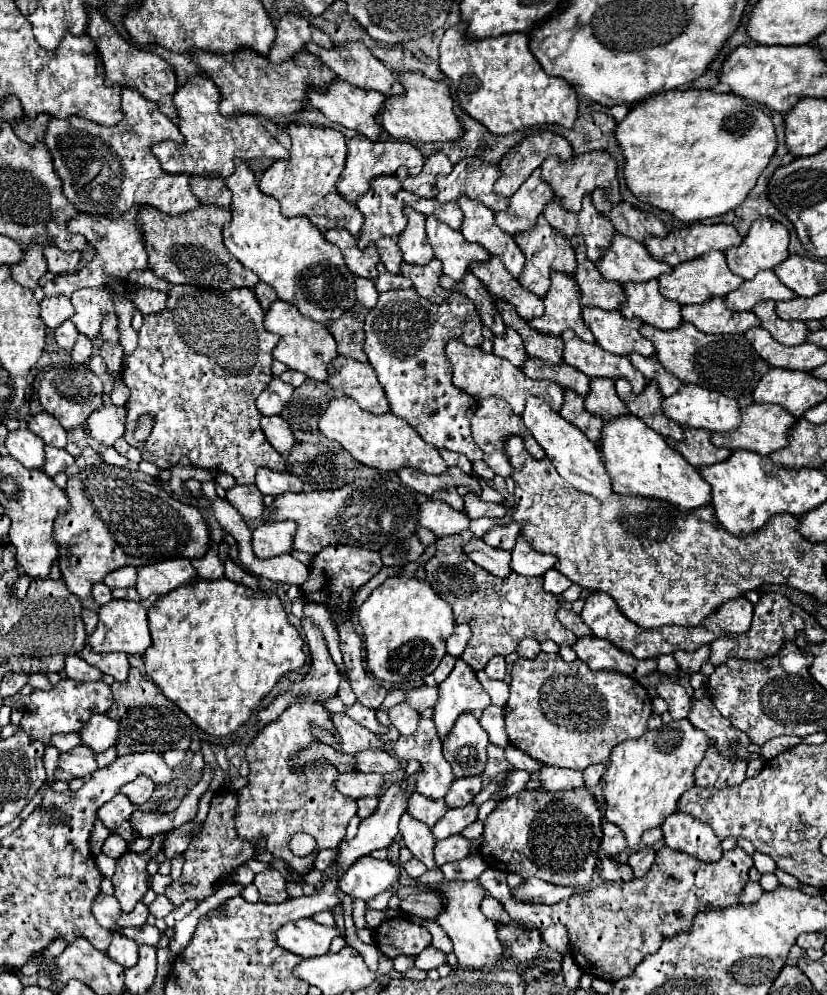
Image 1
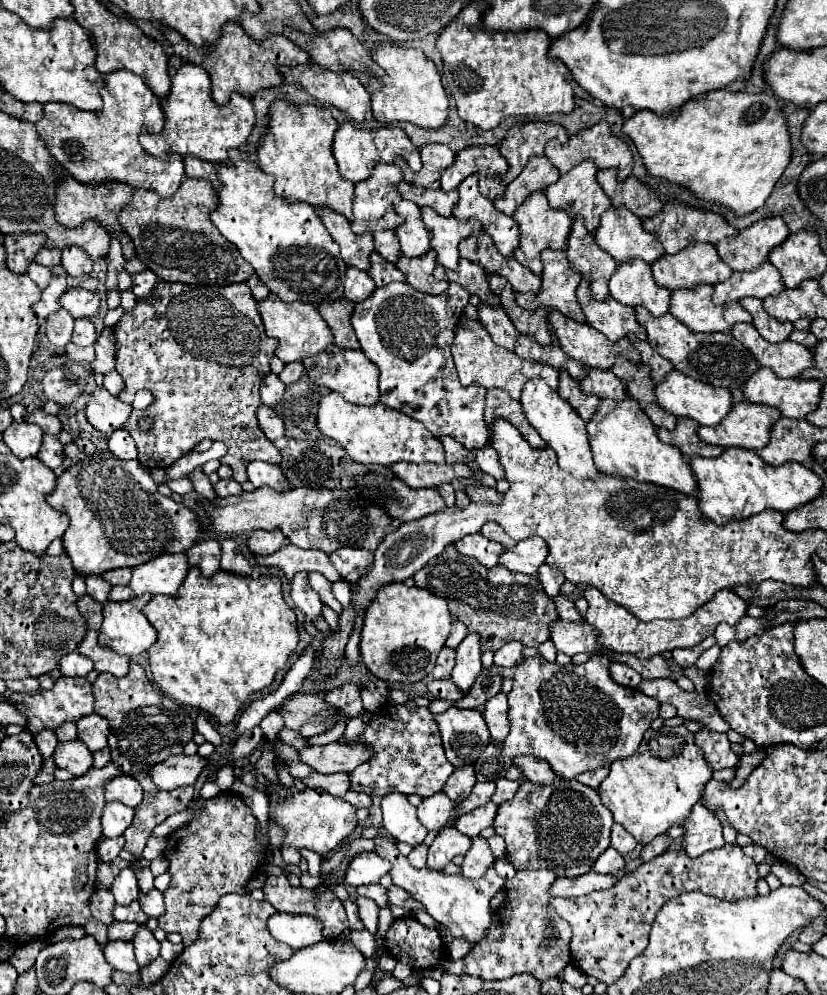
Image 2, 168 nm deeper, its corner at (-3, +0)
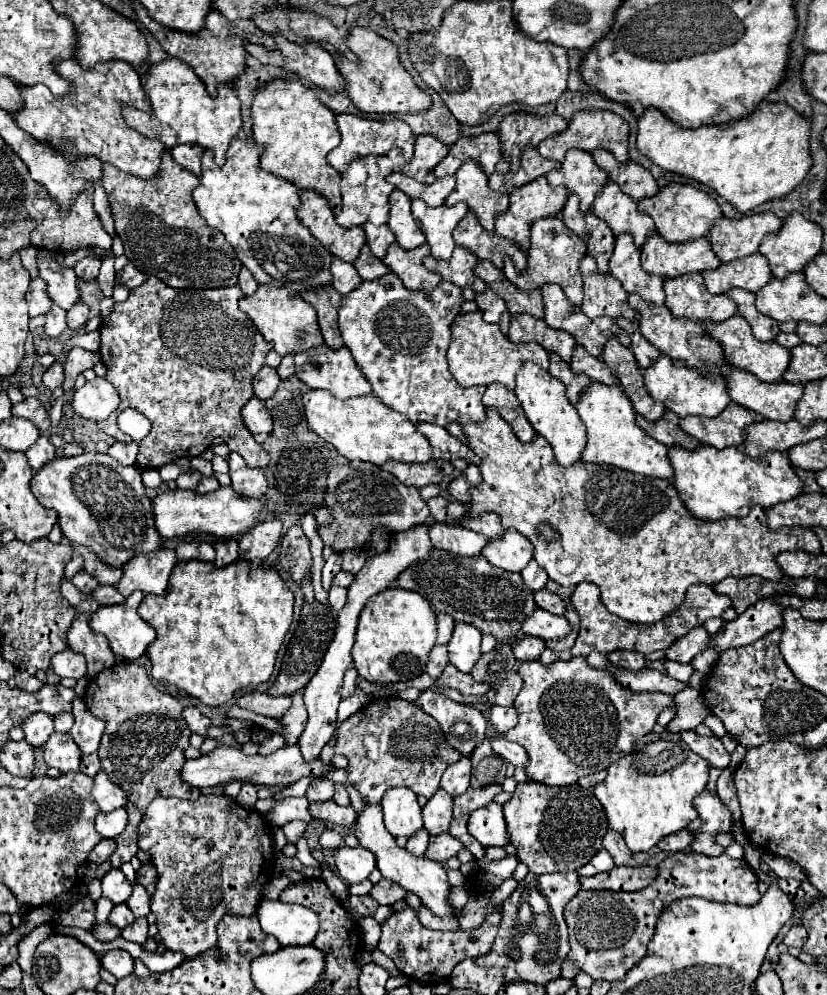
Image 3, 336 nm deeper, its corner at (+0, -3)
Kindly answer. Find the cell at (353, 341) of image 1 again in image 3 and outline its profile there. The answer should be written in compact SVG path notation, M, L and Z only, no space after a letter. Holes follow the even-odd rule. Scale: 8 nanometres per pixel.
M321 287L321 291L305 291L305 295L301 297L315 307L325 345L333 349L343 347L343 339L337 327L337 311L341 305L341 295L333 287Z

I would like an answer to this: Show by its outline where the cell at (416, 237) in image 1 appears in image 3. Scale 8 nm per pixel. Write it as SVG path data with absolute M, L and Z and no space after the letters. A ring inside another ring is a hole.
M395 189L389 195L389 205L391 205L391 215L389 215L387 225L395 233L397 243L403 249L415 249L415 247L423 245L425 235L411 215L411 199L403 191Z

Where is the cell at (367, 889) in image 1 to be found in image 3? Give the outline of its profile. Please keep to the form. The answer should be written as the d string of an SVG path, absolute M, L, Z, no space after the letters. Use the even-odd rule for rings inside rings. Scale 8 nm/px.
M339 847L333 853L339 877L345 883L359 883L375 869L375 857L365 847Z

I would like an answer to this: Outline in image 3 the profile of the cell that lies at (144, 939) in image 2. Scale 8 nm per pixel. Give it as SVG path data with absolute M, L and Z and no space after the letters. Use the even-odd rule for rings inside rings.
M139 917L139 919L133 921L133 925L121 929L121 937L127 939L127 941L133 941L133 943L139 943L141 945L147 939L147 925L149 925L147 919L145 917Z

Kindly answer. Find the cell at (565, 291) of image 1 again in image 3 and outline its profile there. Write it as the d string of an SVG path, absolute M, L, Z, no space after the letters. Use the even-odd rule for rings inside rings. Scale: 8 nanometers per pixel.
M561 215L555 217L545 217L539 221L531 223L531 235L529 235L529 255L527 255L527 269L525 273L517 273L513 261L505 259L505 267L503 273L505 277L521 291L533 291L533 289L541 289L545 283L557 283L565 295L569 297L569 301L573 305L581 305L581 273L579 273L579 261L585 255L585 241L571 233Z

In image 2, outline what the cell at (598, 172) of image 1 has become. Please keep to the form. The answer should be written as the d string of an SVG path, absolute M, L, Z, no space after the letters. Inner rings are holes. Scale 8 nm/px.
M600 122L596 126L592 126L590 130L584 130L584 132L578 132L576 136L570 138L570 142L566 146L562 146L558 140L550 140L546 144L546 158L558 168L560 174L566 174L568 170L572 170L574 166L578 166L580 162L584 160L590 160L594 162L594 166L598 170L606 170L606 168L616 168L618 170L618 182L626 180L632 172L632 166L634 166L634 160L632 160L632 152L628 148L628 144L624 140L620 140L618 136L614 136L608 128L606 122Z

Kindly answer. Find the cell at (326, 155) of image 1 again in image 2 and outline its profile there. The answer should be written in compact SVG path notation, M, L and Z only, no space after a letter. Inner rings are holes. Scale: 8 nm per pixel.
M276 100L272 104L270 112L270 126L268 126L268 136L258 148L258 166L266 172L272 174L274 180L274 194L292 202L306 202L312 204L314 208L330 208L338 214L344 214L350 222L354 220L352 214L352 200L354 200L354 184L344 180L336 168L336 158L332 156L332 140L338 130L338 122L330 114L328 108L320 108L314 104L304 104L304 106L294 106L286 104L284 100Z

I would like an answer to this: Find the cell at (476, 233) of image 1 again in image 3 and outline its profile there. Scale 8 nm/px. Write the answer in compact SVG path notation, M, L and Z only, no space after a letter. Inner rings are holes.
M471 161L461 165L457 169L457 185L445 199L445 205L453 205L457 201L465 201L469 209L477 213L479 223L491 233L495 231L495 215L505 213L509 207L509 195L501 191L493 191L487 183L485 171L481 171L481 165L477 161Z

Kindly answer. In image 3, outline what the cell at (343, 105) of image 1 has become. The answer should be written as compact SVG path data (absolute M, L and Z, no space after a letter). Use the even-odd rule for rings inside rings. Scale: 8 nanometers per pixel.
M271 33L271 37L275 39L275 49L267 49L263 45L255 45L255 43L249 43L245 41L245 49L251 57L255 57L259 63L263 65L279 65L279 67L285 67L287 71L315 83L317 87L323 87L327 89L331 95L339 93L339 91L345 91L345 81L343 77L339 75L337 67L333 65L333 57L319 45L319 43L305 43L305 45L297 45L297 43L291 43L287 41L285 37L281 37L279 33Z

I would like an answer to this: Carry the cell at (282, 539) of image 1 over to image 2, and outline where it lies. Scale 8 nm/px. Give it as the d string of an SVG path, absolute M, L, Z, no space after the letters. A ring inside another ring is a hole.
M276 528L276 530L256 530L250 534L248 538L248 548L254 554L274 554L276 550L280 550L284 544L284 534Z

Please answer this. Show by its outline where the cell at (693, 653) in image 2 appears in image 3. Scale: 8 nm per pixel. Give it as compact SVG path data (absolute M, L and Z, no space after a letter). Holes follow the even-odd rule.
M695 627L693 631L677 639L677 643L673 643L669 649L665 649L665 657L671 661L689 663L697 653L705 651L707 645L709 645L709 633L703 627Z

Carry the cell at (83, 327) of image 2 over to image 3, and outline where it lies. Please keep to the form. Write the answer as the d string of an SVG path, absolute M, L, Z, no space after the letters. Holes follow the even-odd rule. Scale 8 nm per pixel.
M83 301L77 303L77 307L71 307L71 309L67 311L67 325L69 325L69 329L73 329L73 331L83 329L83 325L87 323L87 319L89 319L89 309L87 309L87 305L85 305Z

